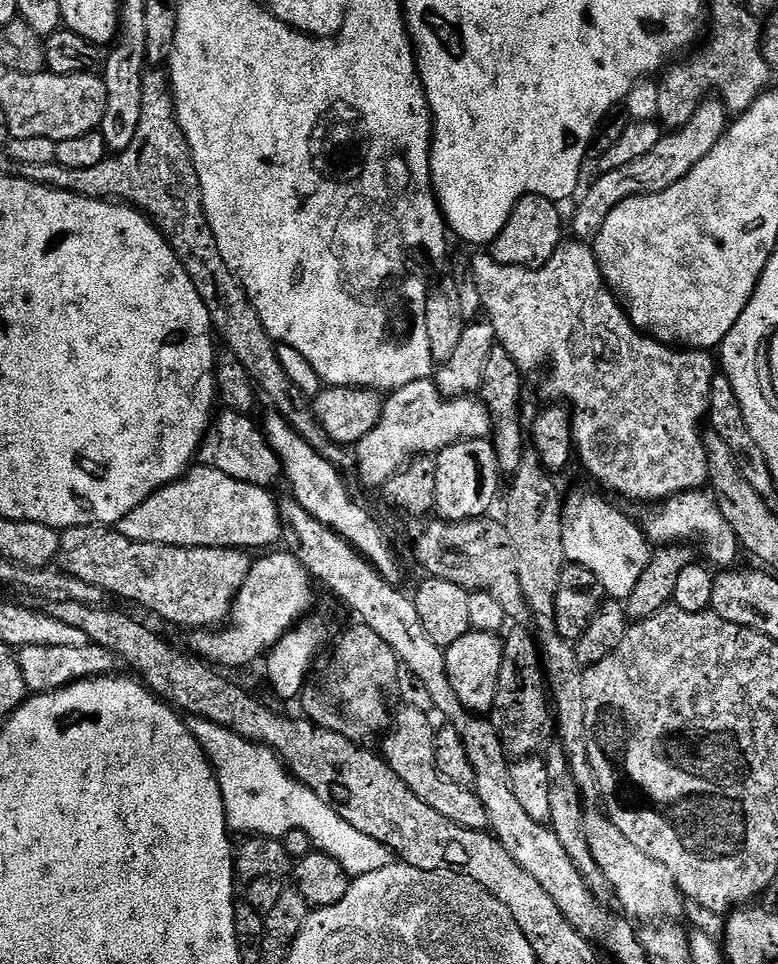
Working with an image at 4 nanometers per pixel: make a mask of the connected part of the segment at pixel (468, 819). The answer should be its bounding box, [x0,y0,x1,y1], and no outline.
[382,706,488,831]

